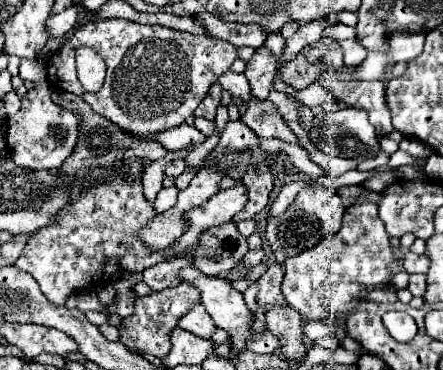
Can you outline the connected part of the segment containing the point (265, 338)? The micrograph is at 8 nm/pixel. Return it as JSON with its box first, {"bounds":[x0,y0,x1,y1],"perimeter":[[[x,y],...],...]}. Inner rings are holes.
{"bounds":[247,332,281,354],"perimeter":[[[265,332],[263,336],[257,336],[255,340],[249,340],[247,348],[253,350],[253,352],[261,352],[261,354],[273,354],[281,346],[279,346],[279,340],[275,336],[271,336],[271,332]]]}

